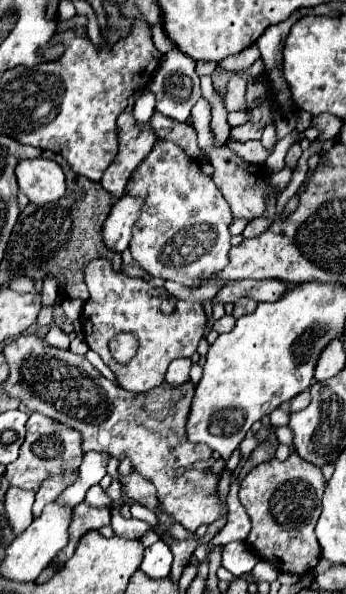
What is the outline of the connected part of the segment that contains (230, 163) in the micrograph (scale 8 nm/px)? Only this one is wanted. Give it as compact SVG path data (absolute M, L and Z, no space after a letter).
M199 99L191 111L191 119L193 119L193 127L197 131L199 137L199 147L203 151L203 155L209 159L209 163L213 165L213 181L217 185L217 189L221 191L221 195L227 199L227 203L231 205L233 217L243 217L247 221L261 217L265 211L265 181L261 181L261 171L259 171L259 179L257 179L257 167L253 167L253 163L247 163L243 157L239 157L233 149L229 149L227 145L217 145L215 143L215 135L211 131L211 105L205 99Z

